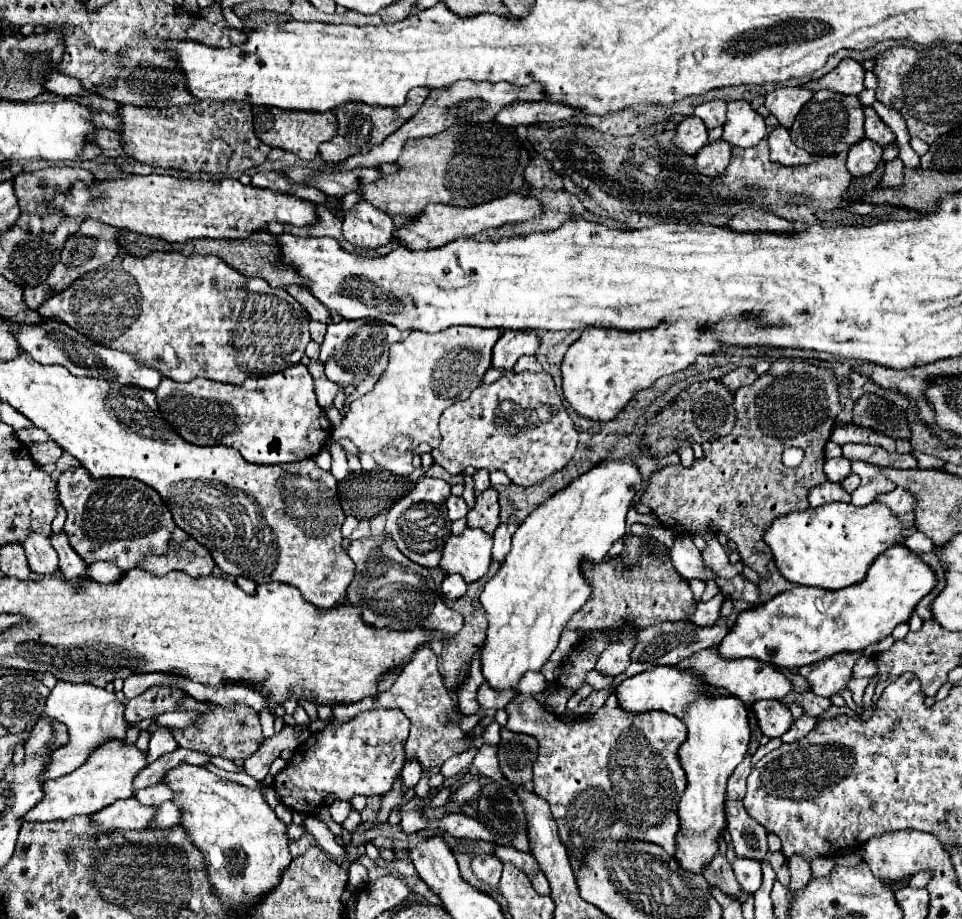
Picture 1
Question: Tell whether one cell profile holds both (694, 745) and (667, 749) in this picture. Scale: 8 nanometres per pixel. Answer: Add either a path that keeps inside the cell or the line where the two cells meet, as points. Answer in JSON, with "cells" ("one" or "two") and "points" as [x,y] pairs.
{"cells":"two","points":[[658,711],[672,714],[685,723],[687,739],[678,749],[679,762],[687,779],[685,787]]}

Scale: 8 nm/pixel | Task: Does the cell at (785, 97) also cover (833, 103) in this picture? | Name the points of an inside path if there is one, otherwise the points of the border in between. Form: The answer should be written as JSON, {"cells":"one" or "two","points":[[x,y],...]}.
{"cells":"two","points":[[790,130],[797,114],[813,97],[814,93]]}

